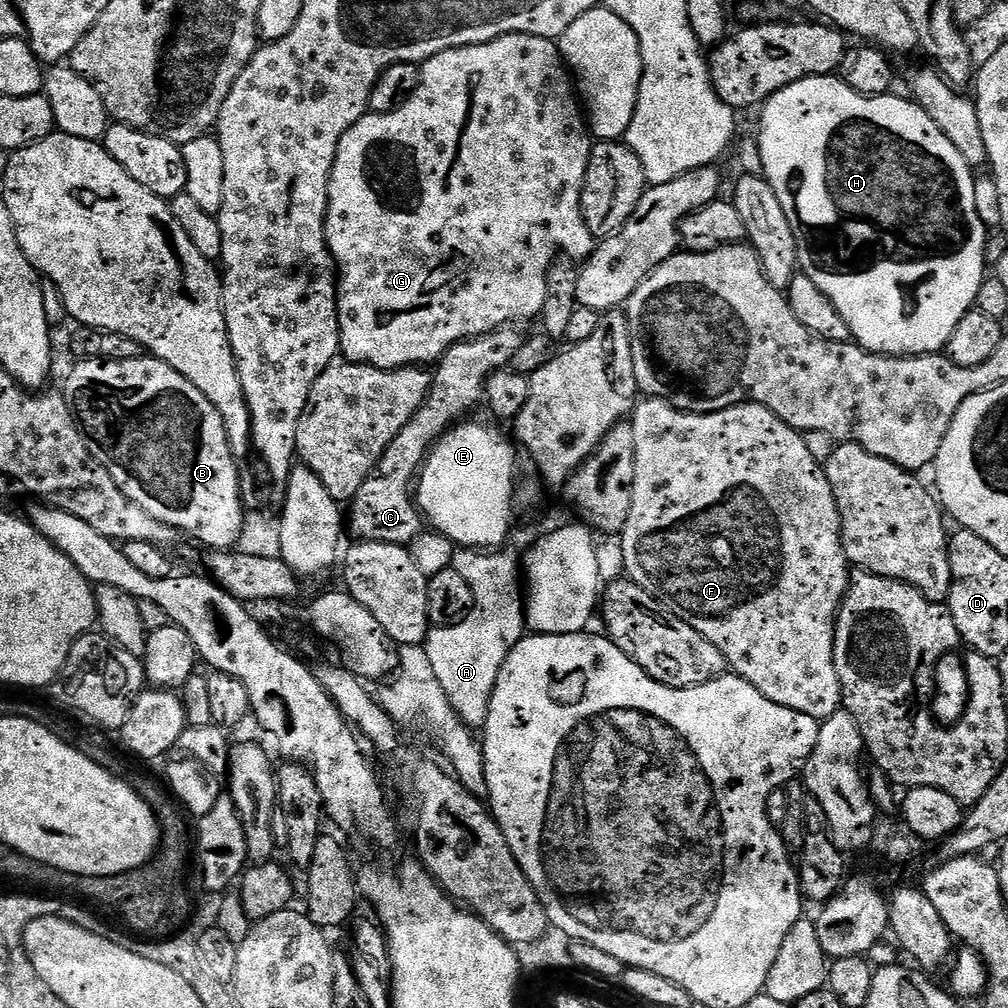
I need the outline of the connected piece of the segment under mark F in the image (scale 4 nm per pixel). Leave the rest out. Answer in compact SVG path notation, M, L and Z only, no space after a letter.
M644 398L632 409L630 423L634 430L634 502L630 502L630 518L626 518L626 526L619 537L619 540L621 539L620 548L624 551L624 568L628 571L625 572L627 579L632 580L638 586L642 586L642 590L650 593L659 604L666 606L674 614L678 614L678 618L682 618L682 622L694 626L694 630L698 630L698 634L702 634L702 638L706 638L706 642L713 644L724 655L725 665L735 675L741 676L746 682L750 682L750 686L754 686L766 698L770 698L770 702L778 702L778 706L786 706L798 714L806 714L810 718L821 722L829 720L833 714L841 711L842 708L838 670L834 666L834 634L836 633L836 616L840 613L840 604L848 593L850 565L842 546L840 515L838 514L838 506L834 502L834 490L830 486L828 475L824 472L824 465L816 461L814 454L810 454L810 450L806 450L806 442L801 433L791 428L786 422L782 422L782 418L778 418L770 410L762 407L761 404L739 404L721 412L683 412L672 404L668 404L665 400Z

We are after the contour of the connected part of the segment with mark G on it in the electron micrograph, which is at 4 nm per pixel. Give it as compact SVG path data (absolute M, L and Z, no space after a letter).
M506 34L485 44L442 50L442 54L434 54L423 61L418 90L410 94L401 108L390 114L365 114L346 130L328 179L328 213L324 229L328 249L338 269L336 305L343 359L353 364L372 364L376 368L432 366L444 357L450 346L462 340L472 340L495 328L520 322L516 320L536 320L546 304L548 274L560 256L559 252L565 252L563 255L569 261L583 262L594 251L594 237L582 214L582 190L593 143L582 101L557 41L534 34Z

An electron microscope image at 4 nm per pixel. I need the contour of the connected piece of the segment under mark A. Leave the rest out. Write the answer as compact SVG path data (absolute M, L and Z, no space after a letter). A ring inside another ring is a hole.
M462 547L455 549L451 568L458 570L458 574L462 574L462 578L470 582L470 590L474 590L476 605L461 624L450 630L429 631L426 641L437 681L441 683L450 706L460 716L463 724L472 730L483 729L500 668L506 662L510 650L514 650L514 646L526 635L526 588L522 583L522 560L519 555L504 551Z

